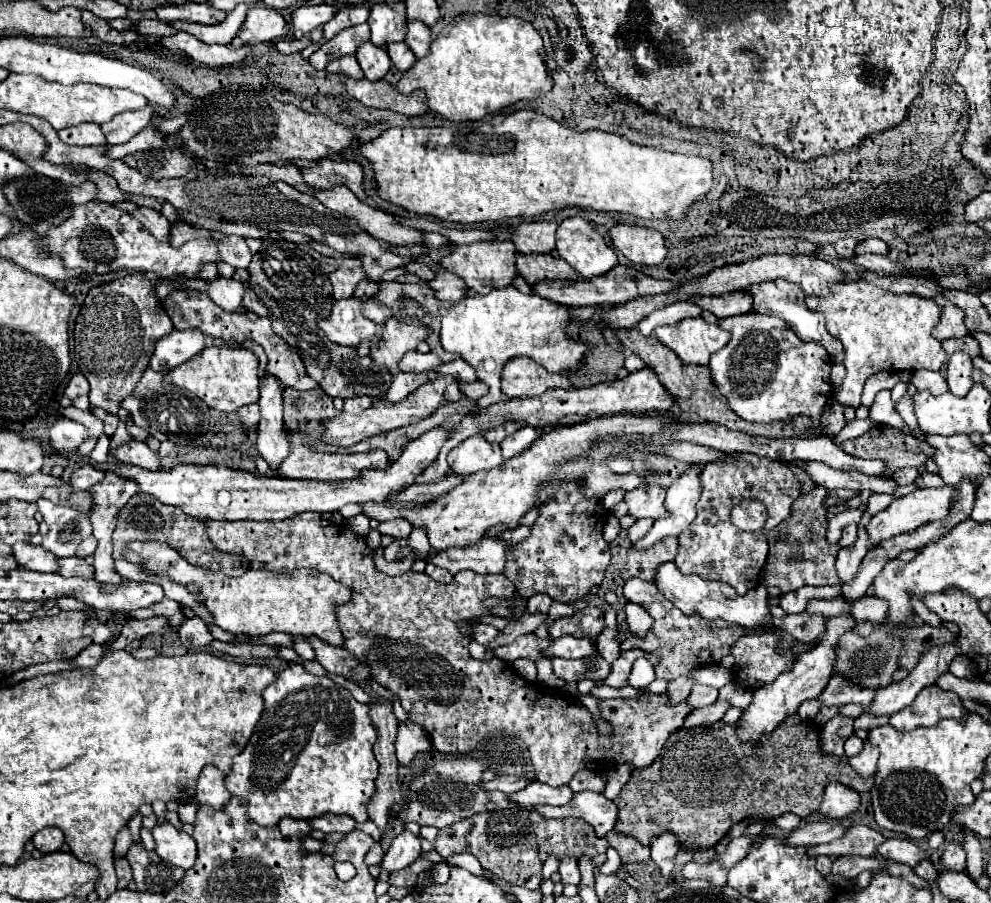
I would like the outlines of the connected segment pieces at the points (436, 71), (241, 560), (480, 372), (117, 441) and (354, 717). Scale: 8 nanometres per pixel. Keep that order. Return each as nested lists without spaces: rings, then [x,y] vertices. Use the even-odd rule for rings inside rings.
[[[462,14],[454,22],[446,24],[438,38],[432,42],[432,52],[420,58],[396,86],[402,94],[414,90],[426,92],[426,104],[430,110],[446,116],[452,122],[480,120],[486,114],[498,112],[518,100],[534,100],[552,90],[552,78],[544,64],[544,46],[538,30],[516,16],[488,16],[488,14]]]
[[[136,494],[128,500],[128,504],[120,510],[118,526],[116,526],[112,538],[112,556],[115,560],[124,559],[139,564],[140,557],[127,548],[126,544],[132,540],[158,540],[158,542],[168,542],[184,560],[188,560],[196,566],[202,566],[202,568],[210,568],[214,572],[222,572],[226,576],[240,576],[242,572],[246,572],[250,568],[250,562],[244,556],[226,554],[226,552],[216,550],[212,546],[212,540],[206,534],[206,524],[202,520],[186,516],[182,510],[176,510],[174,506],[166,506],[148,494]]]
[[[506,286],[502,290],[492,290],[490,294],[470,294],[462,298],[460,302],[444,308],[442,326],[444,326],[444,350],[452,352],[460,358],[464,358],[474,370],[480,382],[490,386],[492,396],[482,396],[476,402],[476,408],[460,422],[458,430],[448,438],[448,444],[440,448],[436,464],[428,466],[428,470],[418,478],[418,482],[434,482],[446,476],[450,472],[450,466],[446,462],[448,452],[466,440],[468,436],[476,434],[478,414],[482,408],[488,408],[502,400],[500,392],[500,372],[504,364],[514,356],[530,356],[536,362],[540,362],[548,372],[576,372],[580,370],[586,352],[590,350],[588,344],[580,344],[578,340],[570,338],[566,334],[566,328],[574,322],[570,308],[564,304],[546,302],[540,296],[522,294],[514,286]]]
[[[134,272],[114,282],[90,288],[74,326],[74,360],[90,382],[90,406],[98,406],[120,416],[120,426],[110,440],[110,448],[118,448],[132,440],[124,426],[130,412],[120,410],[120,402],[132,394],[142,372],[148,368],[154,344],[172,330],[172,320],[160,306],[154,284],[146,274]]]
[[[290,664],[282,670],[278,678],[262,690],[262,698],[264,712],[248,746],[234,758],[232,774],[226,780],[226,786],[234,796],[248,800],[248,816],[260,826],[276,826],[284,816],[308,820],[326,812],[366,822],[366,806],[374,794],[374,780],[378,776],[378,762],[372,752],[376,728],[368,716],[370,706],[356,702],[352,694],[334,680],[314,676],[300,664]]]

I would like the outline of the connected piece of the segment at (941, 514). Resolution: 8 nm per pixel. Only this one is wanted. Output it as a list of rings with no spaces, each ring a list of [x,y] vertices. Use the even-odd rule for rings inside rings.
[[[942,486],[942,488],[918,488],[914,490],[912,494],[904,496],[904,498],[898,498],[898,500],[892,500],[892,504],[874,514],[870,518],[870,522],[864,526],[864,530],[868,532],[868,538],[870,542],[882,542],[882,540],[888,540],[896,534],[902,534],[902,532],[912,532],[916,530],[918,526],[926,524],[926,522],[932,522],[932,520],[944,520],[950,512],[950,506],[952,506],[952,498],[954,498],[954,486]]]

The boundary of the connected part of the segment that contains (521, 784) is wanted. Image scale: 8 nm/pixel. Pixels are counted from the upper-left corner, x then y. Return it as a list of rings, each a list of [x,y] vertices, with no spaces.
[[[498,776],[498,778],[494,778],[488,784],[480,782],[480,786],[486,788],[486,790],[500,790],[500,792],[506,792],[506,794],[518,792],[518,790],[526,788],[528,784],[530,784],[530,780],[522,778],[522,776]]]

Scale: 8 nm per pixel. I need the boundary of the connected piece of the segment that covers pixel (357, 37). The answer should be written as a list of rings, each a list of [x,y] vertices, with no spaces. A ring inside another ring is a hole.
[[[360,24],[360,26],[354,26],[354,28],[346,28],[336,38],[324,42],[320,46],[320,50],[314,52],[308,58],[308,62],[316,70],[324,70],[330,60],[340,58],[340,56],[352,56],[352,54],[356,54],[358,46],[368,42],[368,38],[370,38],[370,28],[366,24]]]

